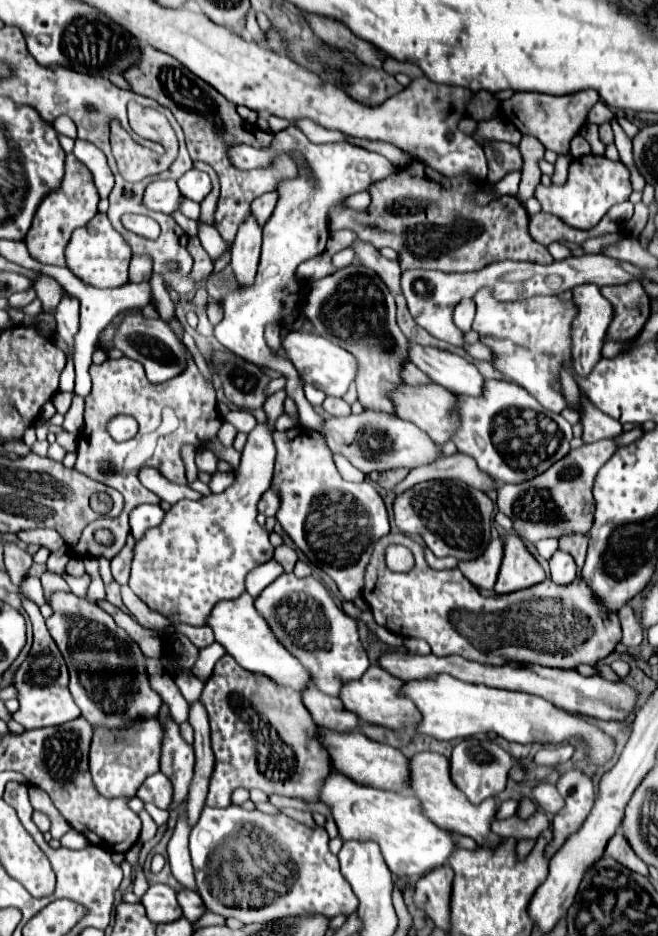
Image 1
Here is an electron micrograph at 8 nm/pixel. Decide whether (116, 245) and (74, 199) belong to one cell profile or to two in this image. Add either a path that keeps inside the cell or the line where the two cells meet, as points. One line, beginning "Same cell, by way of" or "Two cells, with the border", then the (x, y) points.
Two cells, with the border (66, 266), (65, 249), (71, 235), (75, 229), (83, 227), (83, 225), (86, 225), (95, 217), (98, 213), (100, 198)

